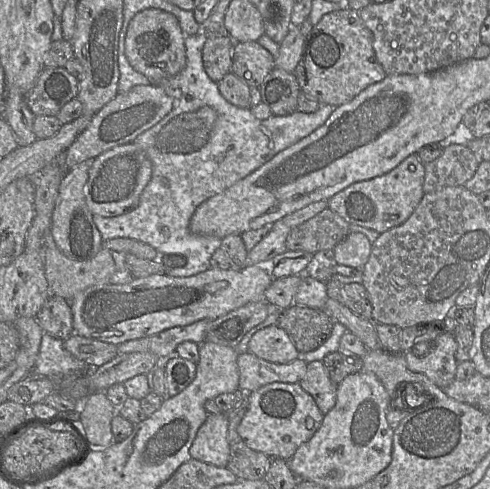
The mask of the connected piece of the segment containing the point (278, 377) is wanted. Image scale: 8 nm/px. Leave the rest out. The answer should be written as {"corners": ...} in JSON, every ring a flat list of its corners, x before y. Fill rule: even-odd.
{"corners":[[249,351,238,355,237,365,239,390,243,392,251,392,275,382,299,383,307,367,300,358,287,364,278,364,258,358]]}

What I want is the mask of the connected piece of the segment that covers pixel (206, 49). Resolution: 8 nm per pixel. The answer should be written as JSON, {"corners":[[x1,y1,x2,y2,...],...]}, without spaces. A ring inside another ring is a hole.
{"corners":[[230,36,207,37,202,50,203,66,211,80,218,83,232,72,234,42]]}

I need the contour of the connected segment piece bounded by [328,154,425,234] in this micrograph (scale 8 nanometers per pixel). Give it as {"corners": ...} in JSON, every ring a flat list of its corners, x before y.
{"corners":[[411,154,388,173,356,182,338,192,328,200,328,208,350,224,381,234,403,224,411,216,424,195,424,177,424,164,417,154]]}

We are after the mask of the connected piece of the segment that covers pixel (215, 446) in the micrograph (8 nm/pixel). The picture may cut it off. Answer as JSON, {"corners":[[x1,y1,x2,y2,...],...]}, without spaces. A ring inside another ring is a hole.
{"corners":[[222,413,208,414,189,449,192,459,227,467,230,456,228,420]]}

